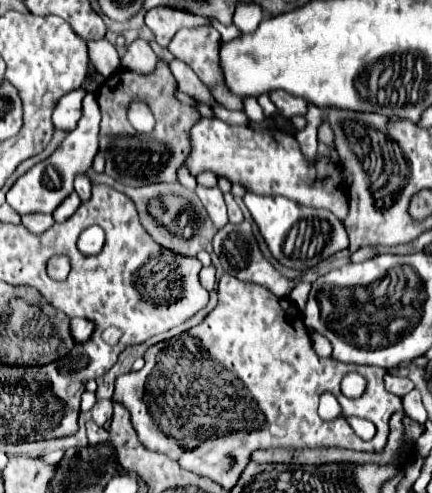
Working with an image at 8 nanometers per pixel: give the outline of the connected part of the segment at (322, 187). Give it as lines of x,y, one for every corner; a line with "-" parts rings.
200,117
196,127
190,129
190,153
186,157
186,167
190,169
192,175
198,175
206,169
214,171
216,175
228,177
232,183
242,183
250,191
258,195
282,195
286,199
292,199
300,205
306,207
322,207
332,211
340,220
344,220
348,215
348,195
346,189
340,181
340,171
334,163
316,159
314,163
306,163
298,141
294,135
288,135
280,129
250,129
250,127
236,127
228,125
216,117

